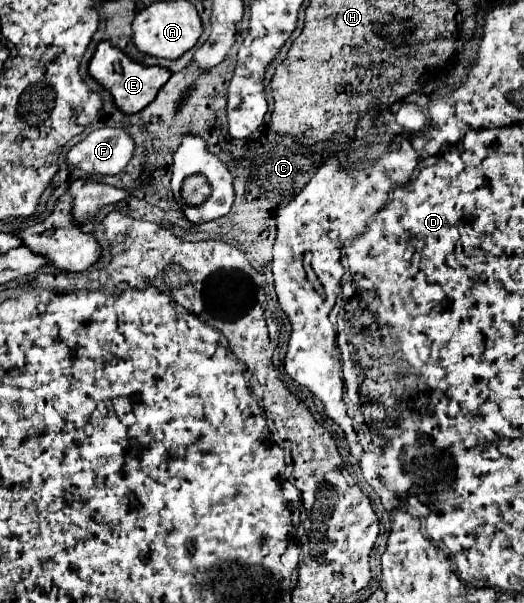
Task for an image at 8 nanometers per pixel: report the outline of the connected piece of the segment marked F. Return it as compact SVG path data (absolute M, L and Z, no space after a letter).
M103 127L91 131L81 143L71 147L67 163L89 175L117 175L127 167L135 151L135 141L123 129Z

